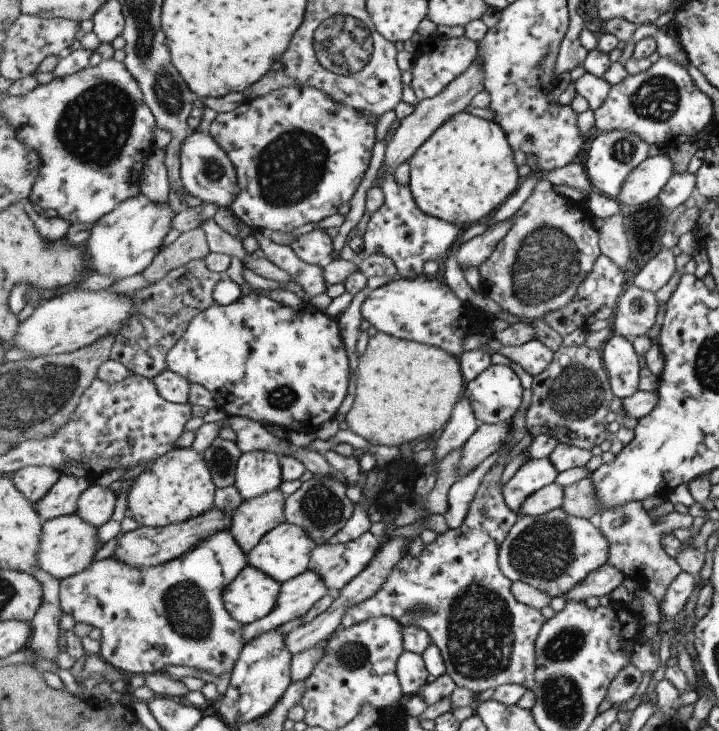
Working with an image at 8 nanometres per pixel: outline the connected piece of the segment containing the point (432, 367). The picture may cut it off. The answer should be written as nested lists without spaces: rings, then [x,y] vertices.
[[[378,332],[369,339],[366,350],[359,360],[356,395],[345,421],[349,430],[371,445],[399,447],[405,443],[418,442],[423,438],[436,438],[452,419],[457,402],[467,391],[460,358],[451,356],[447,350],[437,346]]]

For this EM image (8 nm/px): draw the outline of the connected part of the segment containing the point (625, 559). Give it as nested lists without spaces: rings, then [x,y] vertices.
[[[633,501],[627,502],[627,504],[621,504],[621,506],[615,506],[615,508],[609,508],[609,510],[604,510],[599,515],[597,523],[601,532],[603,532],[603,536],[608,540],[608,565],[619,568],[619,572],[623,572],[626,578],[636,581],[639,587],[644,589],[644,592],[653,594],[659,604],[665,604],[665,600],[663,600],[665,594],[667,594],[671,584],[673,584],[684,571],[676,558],[671,558],[665,551],[665,548],[663,548],[663,538],[665,538],[667,534],[671,534],[673,530],[677,530],[677,528],[692,528],[693,516],[673,511],[670,514],[665,514],[663,518],[653,520],[651,514],[643,508],[643,504],[641,504],[640,501]]]

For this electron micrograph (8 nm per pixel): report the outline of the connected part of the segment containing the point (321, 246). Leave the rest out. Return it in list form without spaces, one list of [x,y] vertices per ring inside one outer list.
[[[317,229],[295,239],[291,246],[299,258],[308,264],[320,265],[321,267],[324,267],[325,260],[329,260],[329,256],[335,250],[331,236],[325,230]]]

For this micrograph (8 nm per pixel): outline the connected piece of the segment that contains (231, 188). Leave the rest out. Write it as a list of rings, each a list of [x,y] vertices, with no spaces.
[[[191,132],[181,146],[181,175],[183,186],[189,195],[210,202],[218,208],[231,208],[235,196],[241,194],[236,166],[225,150],[210,133]]]

